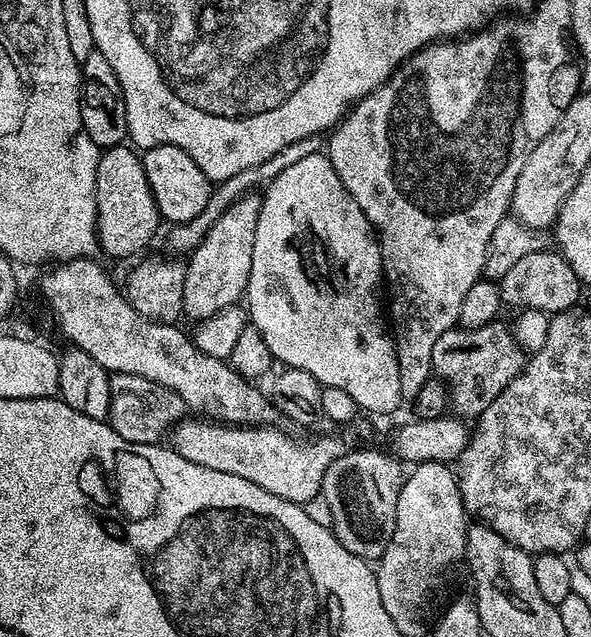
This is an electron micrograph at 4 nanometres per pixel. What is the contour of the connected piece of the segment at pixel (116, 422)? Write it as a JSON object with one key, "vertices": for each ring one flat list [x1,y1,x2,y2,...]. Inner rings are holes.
{"vertices":[[124,372,110,373,110,378,111,406,107,420,111,428,121,434,121,438,125,438,125,442,158,444,168,435,170,429,188,415,187,403,176,392,157,382,149,382,149,378]]}

